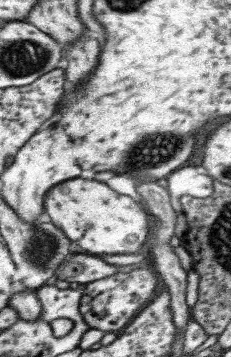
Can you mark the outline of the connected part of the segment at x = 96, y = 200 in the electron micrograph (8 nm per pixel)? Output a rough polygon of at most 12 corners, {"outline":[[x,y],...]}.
{"outline":[[66,180],[44,212],[88,255],[145,253],[142,202]]}

